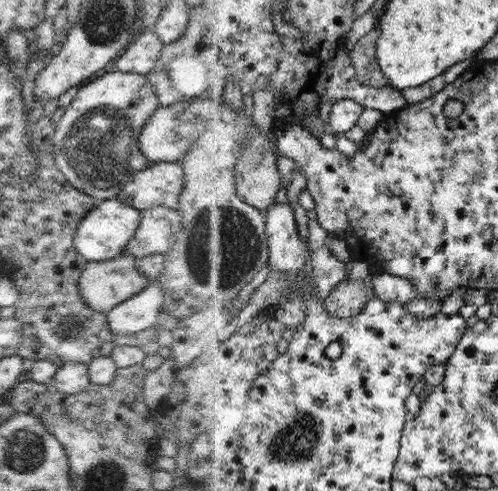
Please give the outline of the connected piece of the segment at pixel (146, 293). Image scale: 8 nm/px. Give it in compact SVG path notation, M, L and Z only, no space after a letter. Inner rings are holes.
M160 281L149 282L138 294L107 313L109 329L114 335L125 335L156 325L162 315L163 300Z

